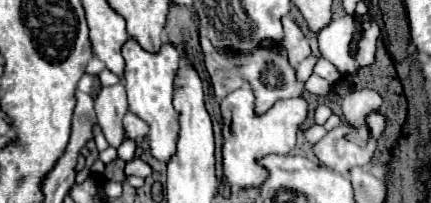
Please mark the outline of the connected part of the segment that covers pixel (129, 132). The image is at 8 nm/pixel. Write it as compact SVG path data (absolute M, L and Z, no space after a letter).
M126 113L124 115L124 133L126 133L126 139L140 139L146 135L146 123L142 123L142 119L138 119L134 113Z

